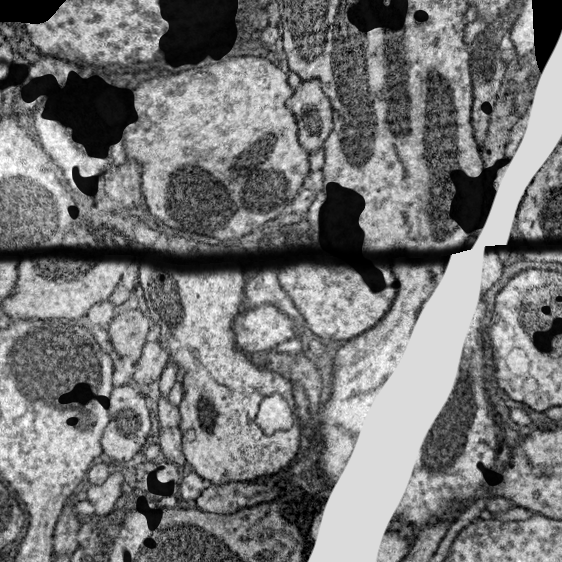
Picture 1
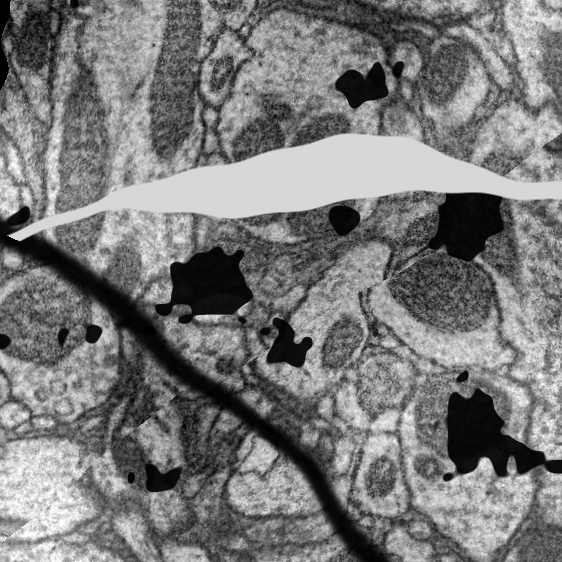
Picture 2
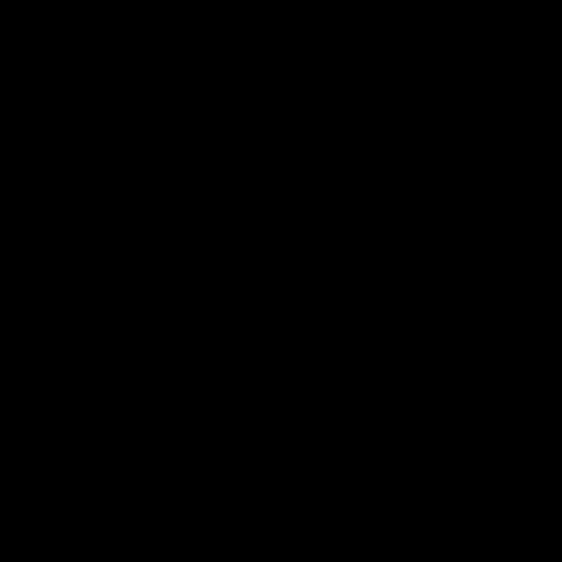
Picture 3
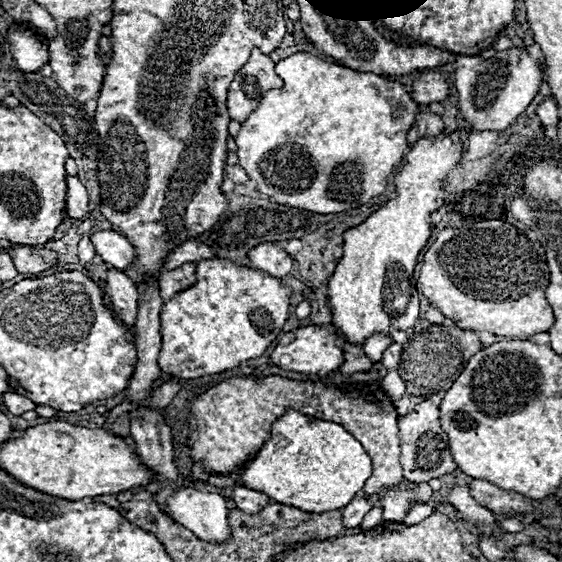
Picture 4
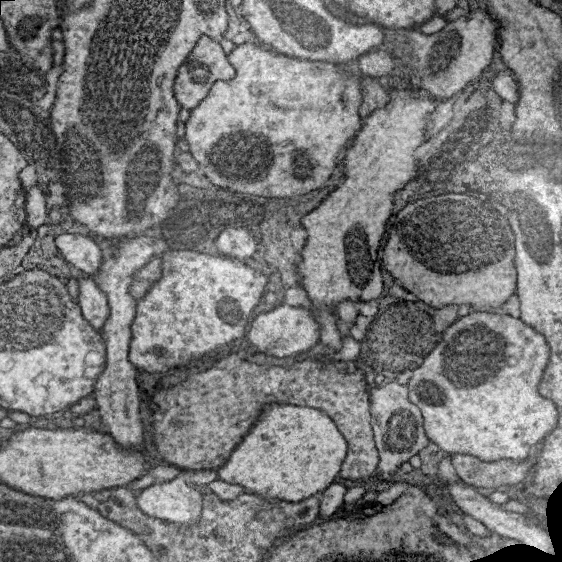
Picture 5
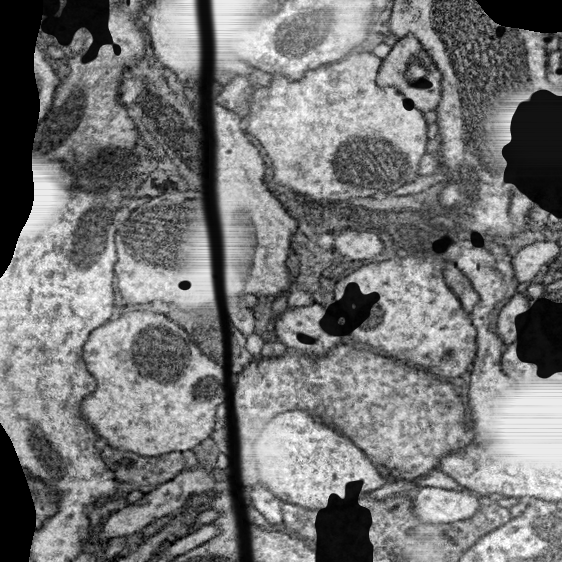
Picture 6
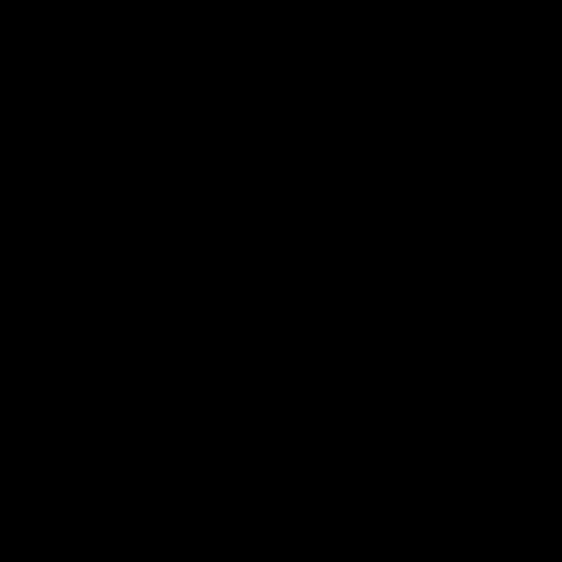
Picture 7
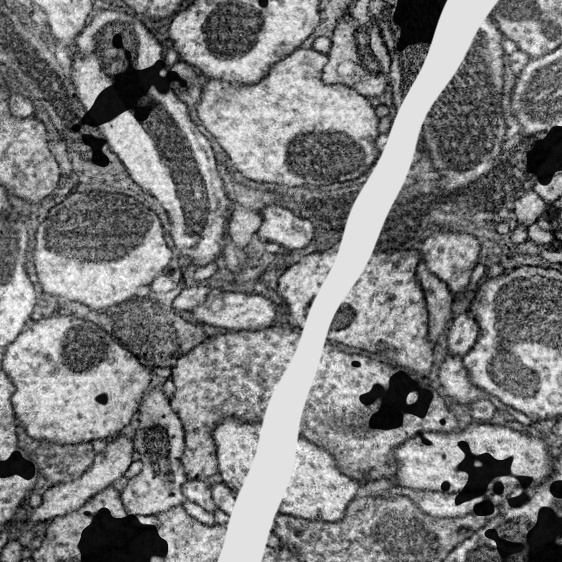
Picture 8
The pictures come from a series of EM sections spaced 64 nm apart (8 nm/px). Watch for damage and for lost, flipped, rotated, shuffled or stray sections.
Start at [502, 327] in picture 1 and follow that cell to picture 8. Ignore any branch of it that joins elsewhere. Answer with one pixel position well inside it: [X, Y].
[542, 344]

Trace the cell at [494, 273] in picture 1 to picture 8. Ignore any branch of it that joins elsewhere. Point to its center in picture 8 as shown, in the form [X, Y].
[465, 331]

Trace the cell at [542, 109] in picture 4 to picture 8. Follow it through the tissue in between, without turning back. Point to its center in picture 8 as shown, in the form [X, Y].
[22, 107]

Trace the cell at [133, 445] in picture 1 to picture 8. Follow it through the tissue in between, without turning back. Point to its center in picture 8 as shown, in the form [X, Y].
[159, 439]

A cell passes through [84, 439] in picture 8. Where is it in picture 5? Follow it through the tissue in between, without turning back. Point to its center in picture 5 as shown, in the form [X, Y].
[478, 391]

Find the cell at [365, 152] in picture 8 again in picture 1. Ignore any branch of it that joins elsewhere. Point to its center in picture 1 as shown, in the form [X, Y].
[216, 153]

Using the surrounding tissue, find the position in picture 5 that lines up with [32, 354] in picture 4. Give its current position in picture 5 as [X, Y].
[3, 361]

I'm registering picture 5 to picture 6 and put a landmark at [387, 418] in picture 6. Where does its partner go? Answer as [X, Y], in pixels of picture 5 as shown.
[214, 413]

